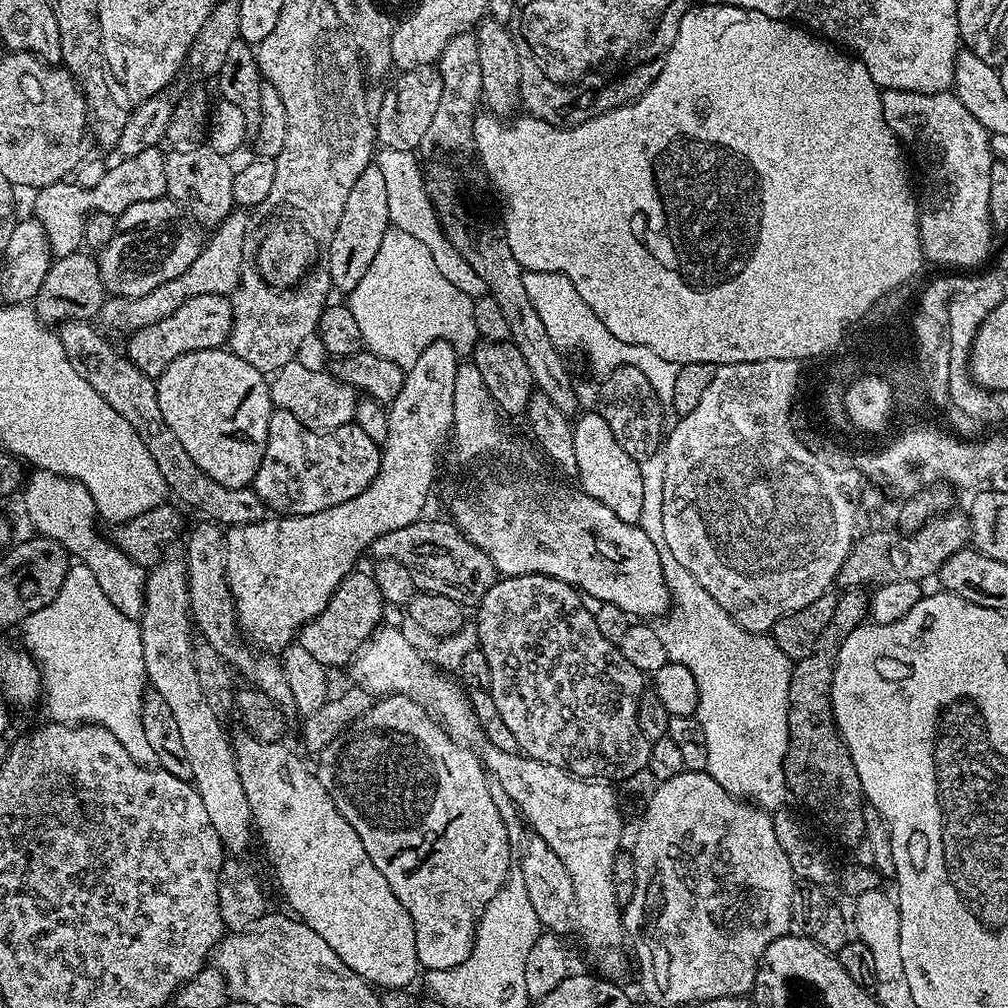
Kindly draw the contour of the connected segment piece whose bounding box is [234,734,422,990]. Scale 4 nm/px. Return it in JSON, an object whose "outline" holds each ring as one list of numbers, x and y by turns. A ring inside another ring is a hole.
{"outline":[[244,734,244,737,240,741,237,739,234,744,238,778,242,778,242,790,246,790,246,802,250,802,254,832,259,843,261,840,265,850,268,851,268,860,272,863,273,870,276,871,280,892,284,895,285,902,293,908,289,909,303,920,306,926,310,926,310,930,314,930,314,934,318,934,318,938,322,938,322,942,326,942,326,946,330,946,330,950,334,950,334,954,338,954,338,958,342,958,342,962,346,962,346,966,350,966,350,970,354,970,354,974,358,974,363,980,367,980,369,984,380,990,407,989,408,983,415,978,416,971,421,971,422,968,414,946,414,922,410,922,410,914,406,914,406,906,402,906,402,902,398,902,394,890,390,890,390,882,386,882,386,878,382,878,378,866,374,866,374,862,370,862,370,854,366,854,366,846,362,846,362,838,358,838,354,826,350,826,350,822,346,822,346,818,342,818,342,814,334,806,330,794,326,794,326,786,322,786,315,771,309,765,307,768,286,745,287,743,284,742,271,744,260,741,251,734]]}

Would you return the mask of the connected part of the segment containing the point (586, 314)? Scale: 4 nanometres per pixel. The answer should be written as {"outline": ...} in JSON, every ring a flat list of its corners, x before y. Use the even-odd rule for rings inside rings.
{"outline":[[525,271,522,283,526,285,526,294,530,294,530,302,534,302,534,310,537,310,556,348,562,352,578,348,584,350,591,366,602,376,622,365,634,366,634,370,642,370,642,374,646,374,650,386,654,386,660,397,671,397,680,365,666,362,666,358,658,358,658,354,646,346,634,346,615,338,610,330,606,330,606,326,602,326,602,320,590,306,586,305,582,294,574,290,574,282,570,282,570,278,550,272]]}

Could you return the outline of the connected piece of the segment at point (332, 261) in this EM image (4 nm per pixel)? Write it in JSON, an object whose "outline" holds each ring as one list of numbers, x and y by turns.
{"outline":[[376,162,366,166,362,174,354,182,354,190,346,198,346,207,342,209,342,219,338,221,338,230,334,230,334,242,330,242,328,269,333,289,338,293,351,294,354,286,362,282,366,270,370,270,370,262,374,262,374,254,378,254,378,246,382,243,382,234,390,226,390,209,386,198,385,177]]}

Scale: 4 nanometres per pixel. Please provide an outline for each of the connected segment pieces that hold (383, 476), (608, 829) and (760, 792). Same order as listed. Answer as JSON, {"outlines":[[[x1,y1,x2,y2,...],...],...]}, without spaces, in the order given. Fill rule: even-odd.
{"outlines":[[[435,340,430,342,430,346,426,346,426,350,422,350,422,355,418,357,418,362,414,362,414,366,407,369,402,382,402,390,398,390,398,398,394,398,391,404,387,405,388,421,390,422,390,430,386,442,382,445,380,454,380,469,374,478,374,482,370,482,370,486,366,486,366,490,362,490,362,494,358,494,358,498,350,498,350,502,342,502,338,506,334,506,330,510,322,510,318,514,306,514,305,516,281,516,273,515,271,518,265,518,258,522,250,522,249,524,237,524,227,529,224,537,224,545,226,546,226,578,230,586,230,594,236,603,236,623,243,635,255,647,261,650,267,650,269,653,276,654,288,647,299,637,301,628,305,624,309,624,318,614,322,614,322,610,326,610,326,602,330,602,330,598,334,594,334,590,338,590,340,583,351,574,357,567,356,559,363,552,367,553,371,549,372,543,379,536,386,534,390,530,398,530,402,526,410,526,414,521,421,519,425,515,424,507,428,504,428,495,432,492,432,483,436,480,436,467,440,464,440,447,444,444,444,435,453,431,452,419,454,418,454,376,458,374,458,366,461,361,458,359,454,346,445,340]],[[387,626,377,628,375,634,356,653,350,665,351,683,380,698,399,694,419,700,429,713,444,725,449,736,465,748,472,749,480,757,480,762,484,765,489,777,496,780,498,786,506,790,506,794,510,794,521,817,526,821,527,827,529,824,532,827,531,831,541,836,550,846,550,850,554,850,554,854,562,858,562,866,570,870,570,882,574,882,576,891,574,928,577,933,580,931,581,942,588,947,593,962,601,968,597,969,601,973,608,974,611,968,624,968,627,964,629,967,630,960,626,955,625,945,624,948,620,945,623,940,624,943,626,940,626,933,622,927,622,904,616,901,616,884,612,881,612,867,616,864,616,851,620,848,620,804,616,801,615,790,612,789,615,787,611,783,601,782,595,778,573,776,572,773,558,766,540,764,520,752,506,754,498,750,498,746,494,746,494,742,486,738,471,704,468,703,467,695,458,687,457,681,451,675,441,671,427,655,424,657,402,633,400,628]],[[660,454,650,460,641,460,642,470,642,514,639,526,654,542,662,562,662,574,666,578,666,586,670,597,668,611,655,625,658,638,662,638,662,646,666,646,666,654,673,664,681,664,694,674,694,682,698,682,698,706,696,720,706,734,707,774,732,796,735,796,755,807,765,810,780,810,785,807,784,799,790,793,784,777,784,759,788,749,788,711,790,710,790,678,794,661,786,658,782,650,772,641,771,635,759,632,747,632,710,594,700,585,698,578,686,570,686,566,678,563,678,558,670,554,666,546,666,538,662,534,662,485,666,483,666,458]]]}

